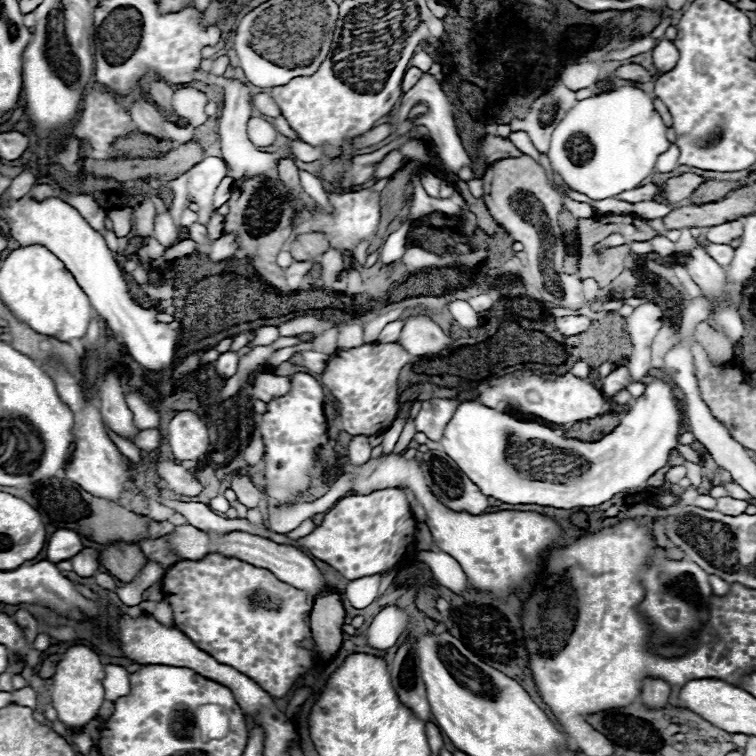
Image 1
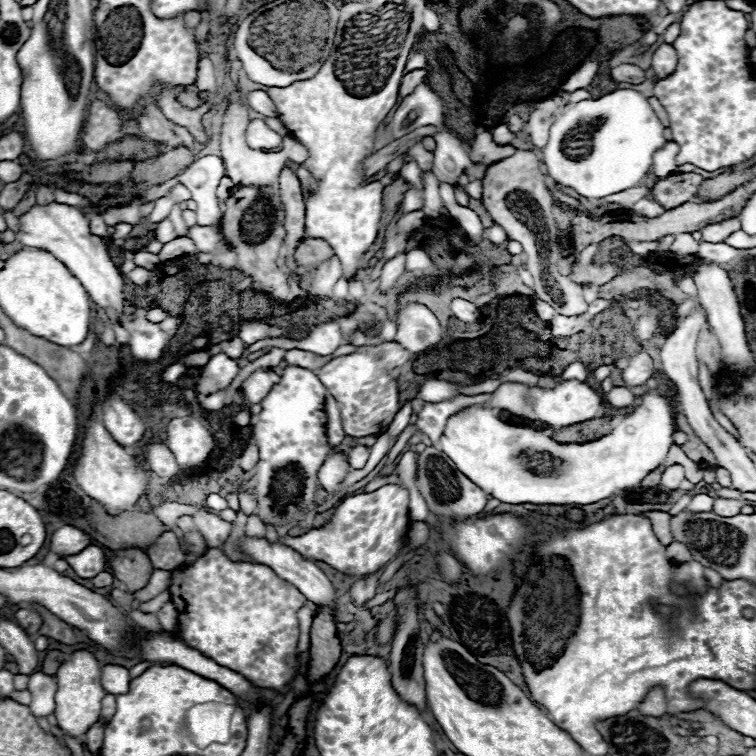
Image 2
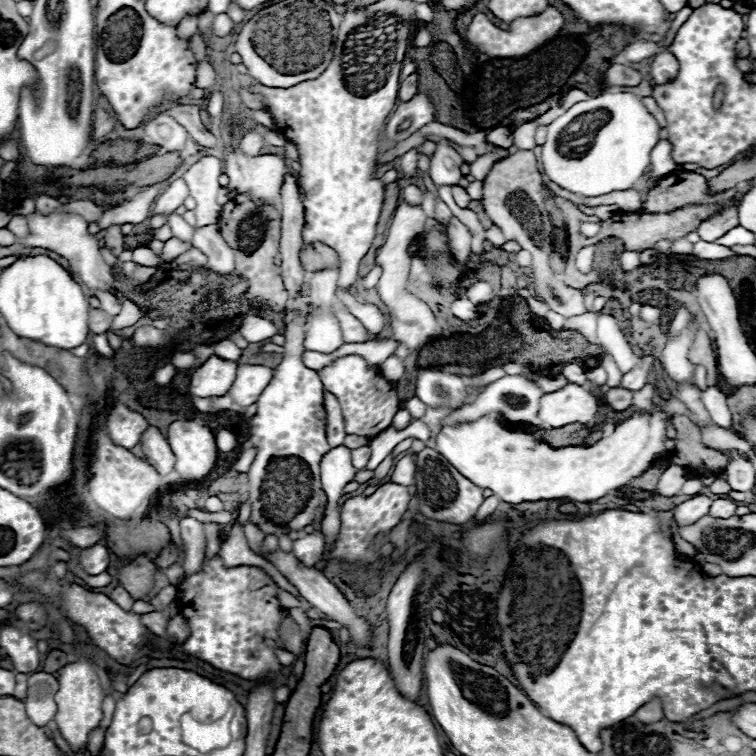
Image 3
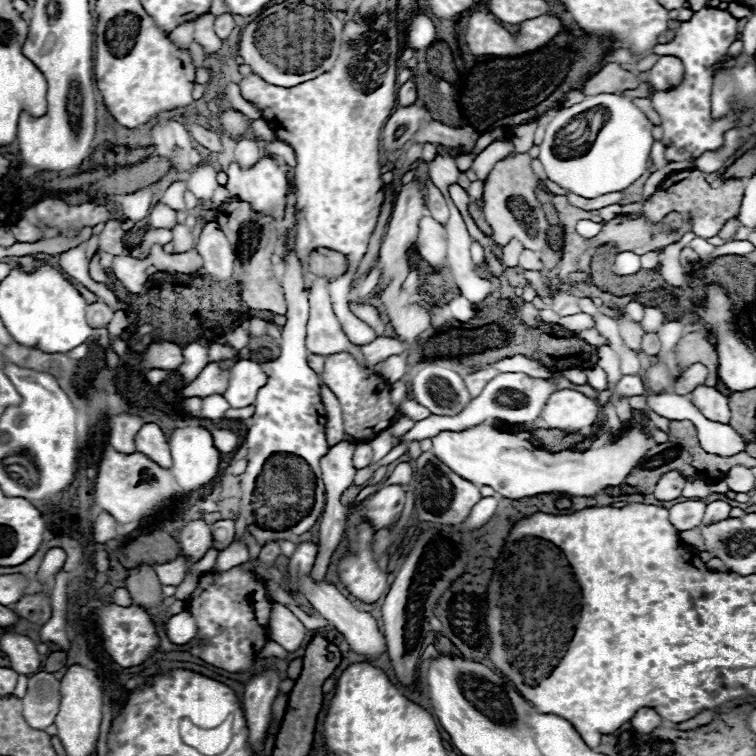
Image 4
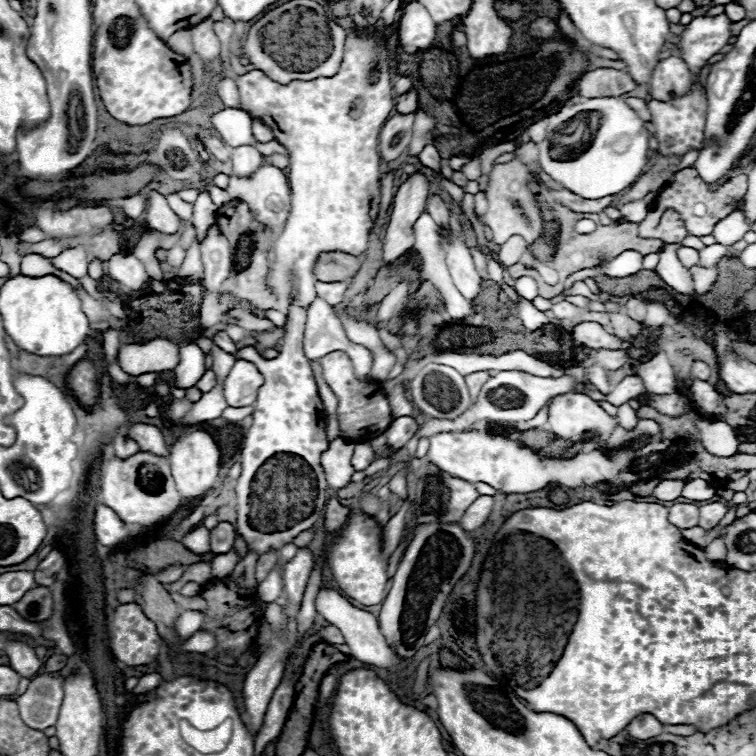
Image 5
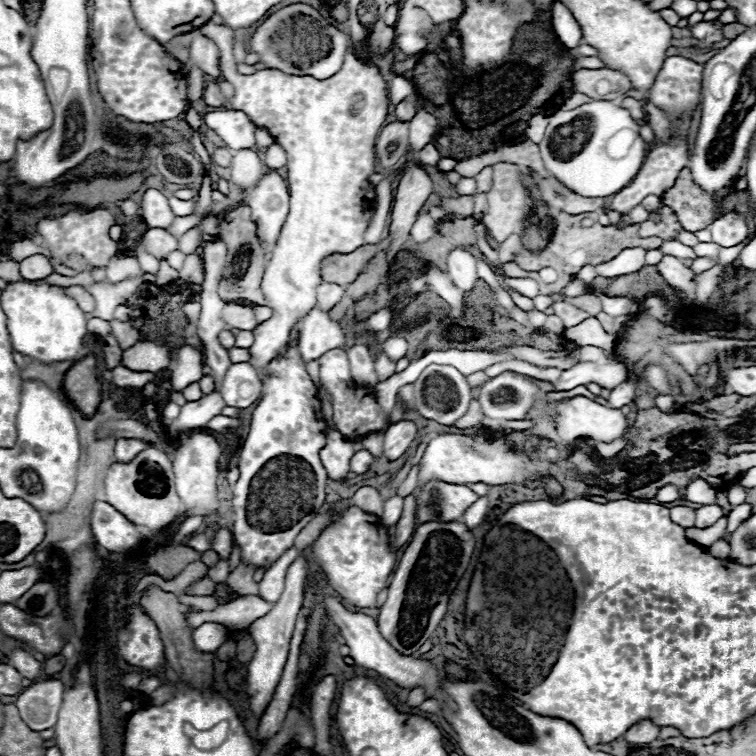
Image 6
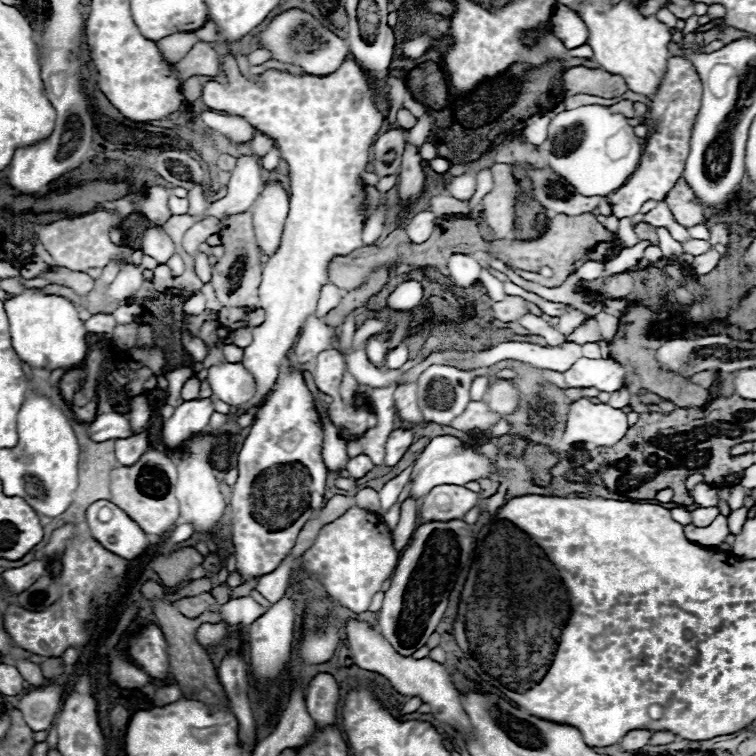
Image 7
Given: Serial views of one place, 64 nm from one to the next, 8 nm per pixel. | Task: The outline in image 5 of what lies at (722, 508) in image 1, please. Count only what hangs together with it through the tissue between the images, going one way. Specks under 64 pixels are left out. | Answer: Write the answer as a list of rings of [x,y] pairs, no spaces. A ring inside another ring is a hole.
[[[722,502],[704,504],[704,506],[700,506],[700,520],[698,520],[698,526],[704,528],[704,530],[710,530],[710,528],[714,528],[714,526],[724,518],[726,512],[728,512],[728,508],[726,508]]]

